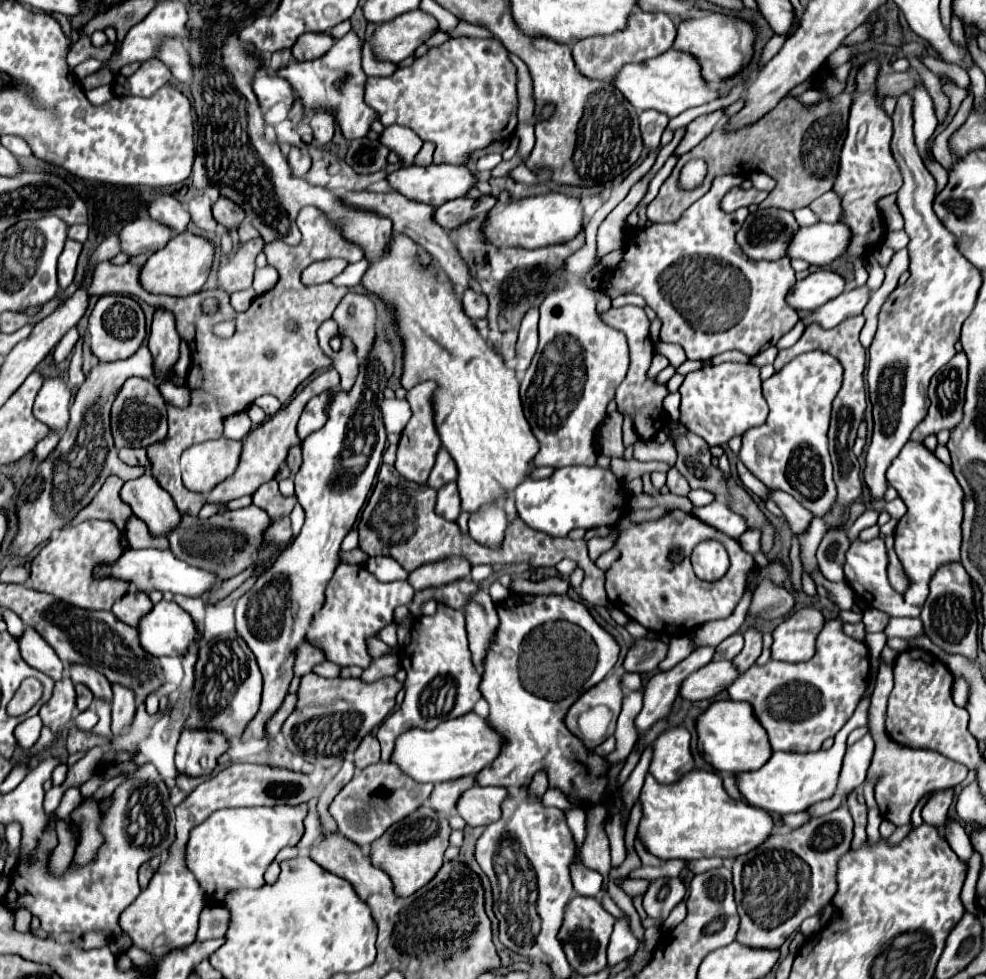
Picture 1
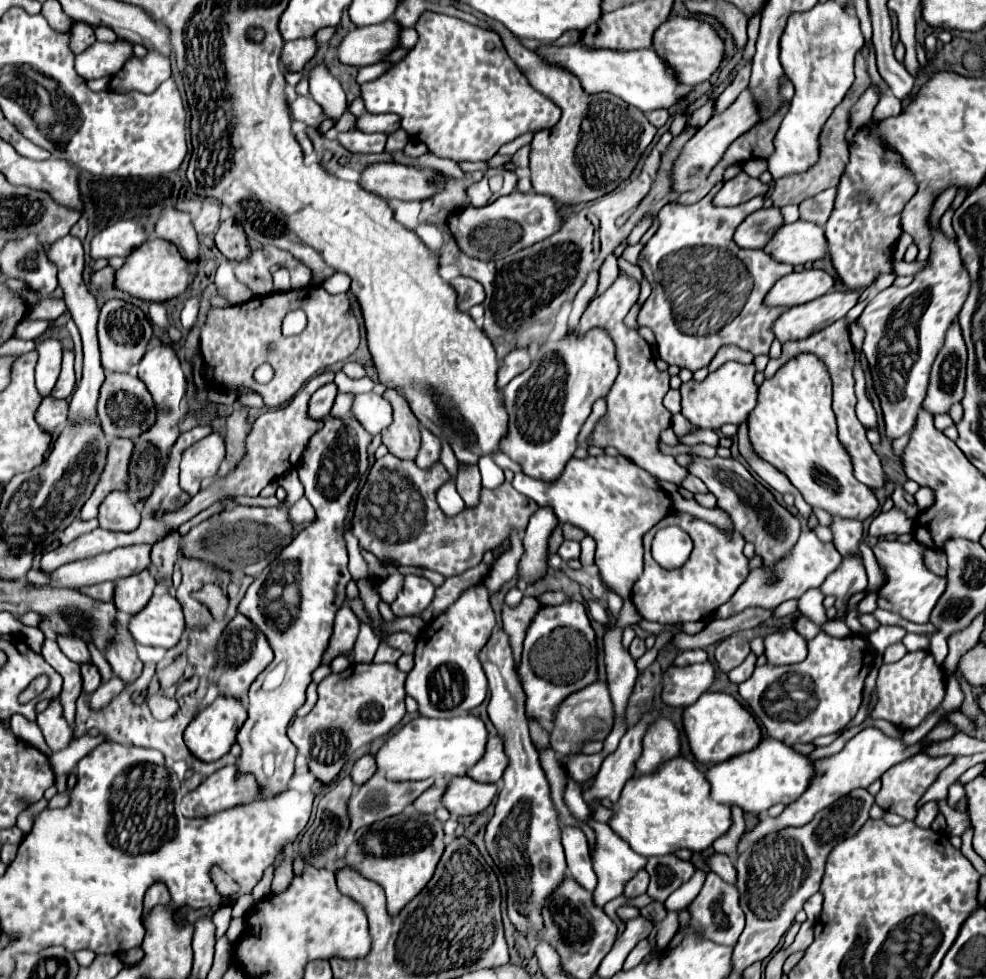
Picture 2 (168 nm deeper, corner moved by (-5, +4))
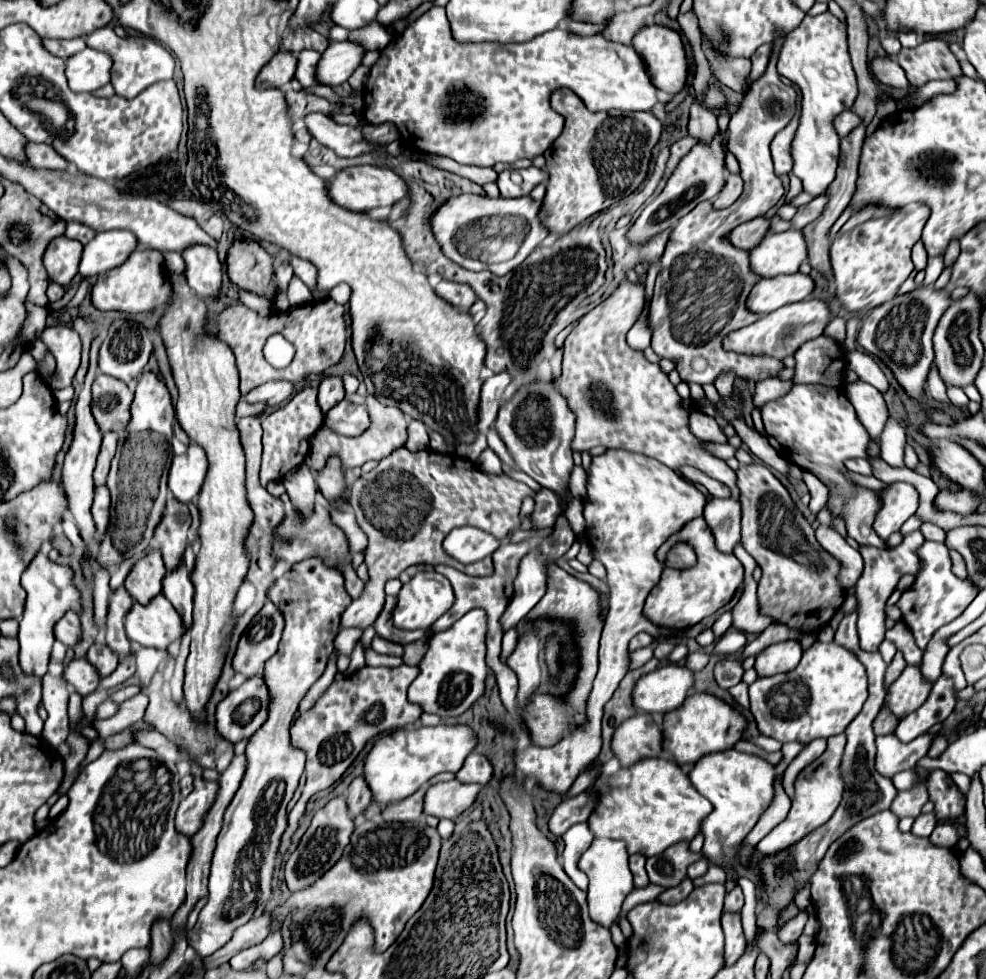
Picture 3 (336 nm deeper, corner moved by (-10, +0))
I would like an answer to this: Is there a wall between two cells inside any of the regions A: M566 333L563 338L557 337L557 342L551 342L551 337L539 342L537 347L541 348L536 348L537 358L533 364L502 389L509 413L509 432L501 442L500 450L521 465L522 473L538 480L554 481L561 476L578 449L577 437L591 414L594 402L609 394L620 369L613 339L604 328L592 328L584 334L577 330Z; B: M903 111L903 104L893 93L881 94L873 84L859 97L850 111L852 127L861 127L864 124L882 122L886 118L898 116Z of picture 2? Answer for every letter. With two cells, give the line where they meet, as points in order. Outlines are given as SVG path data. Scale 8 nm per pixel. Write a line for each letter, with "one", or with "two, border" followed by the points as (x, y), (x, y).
A: one
B: two, border (882, 94), (872, 111), (872, 121)

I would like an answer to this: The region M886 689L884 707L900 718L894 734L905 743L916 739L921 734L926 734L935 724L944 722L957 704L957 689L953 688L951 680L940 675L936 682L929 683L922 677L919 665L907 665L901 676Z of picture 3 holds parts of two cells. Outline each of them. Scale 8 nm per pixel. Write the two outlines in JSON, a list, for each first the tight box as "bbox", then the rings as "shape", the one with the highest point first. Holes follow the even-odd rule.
[{"bbox":[884,665,932,718],"shape":[[[907,665],[901,676],[886,688],[884,707],[899,718],[906,717],[926,702],[932,686],[922,677],[919,665]]]},{"bbox":[894,675,956,743],"shape":[[[940,675],[940,678],[933,682],[926,702],[906,717],[900,718],[894,734],[900,741],[908,743],[917,736],[926,734],[935,724],[944,722],[956,707],[956,692],[951,680]]]}]

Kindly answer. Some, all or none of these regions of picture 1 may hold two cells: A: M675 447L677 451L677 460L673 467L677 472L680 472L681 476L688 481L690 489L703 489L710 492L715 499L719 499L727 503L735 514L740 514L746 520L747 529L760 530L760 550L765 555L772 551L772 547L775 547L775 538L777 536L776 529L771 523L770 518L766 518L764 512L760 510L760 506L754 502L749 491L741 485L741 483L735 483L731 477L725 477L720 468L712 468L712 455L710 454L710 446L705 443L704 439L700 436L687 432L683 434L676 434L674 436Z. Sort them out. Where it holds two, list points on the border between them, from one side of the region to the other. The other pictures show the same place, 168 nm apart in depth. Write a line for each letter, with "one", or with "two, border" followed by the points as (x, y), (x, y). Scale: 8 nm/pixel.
A: one

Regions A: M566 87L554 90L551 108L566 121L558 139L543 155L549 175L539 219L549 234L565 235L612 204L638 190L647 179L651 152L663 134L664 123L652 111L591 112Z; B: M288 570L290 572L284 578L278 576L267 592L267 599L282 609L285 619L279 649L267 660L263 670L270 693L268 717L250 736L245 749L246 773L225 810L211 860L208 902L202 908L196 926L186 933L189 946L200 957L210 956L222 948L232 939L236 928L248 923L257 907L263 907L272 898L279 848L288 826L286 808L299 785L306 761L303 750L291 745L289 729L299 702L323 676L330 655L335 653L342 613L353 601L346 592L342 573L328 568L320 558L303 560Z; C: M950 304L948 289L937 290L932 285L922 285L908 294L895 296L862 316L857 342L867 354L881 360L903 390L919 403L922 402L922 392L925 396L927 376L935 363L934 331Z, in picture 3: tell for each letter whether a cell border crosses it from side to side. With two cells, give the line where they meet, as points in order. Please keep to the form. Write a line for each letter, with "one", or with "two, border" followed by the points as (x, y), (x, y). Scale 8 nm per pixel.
A: one
B: one
C: one

